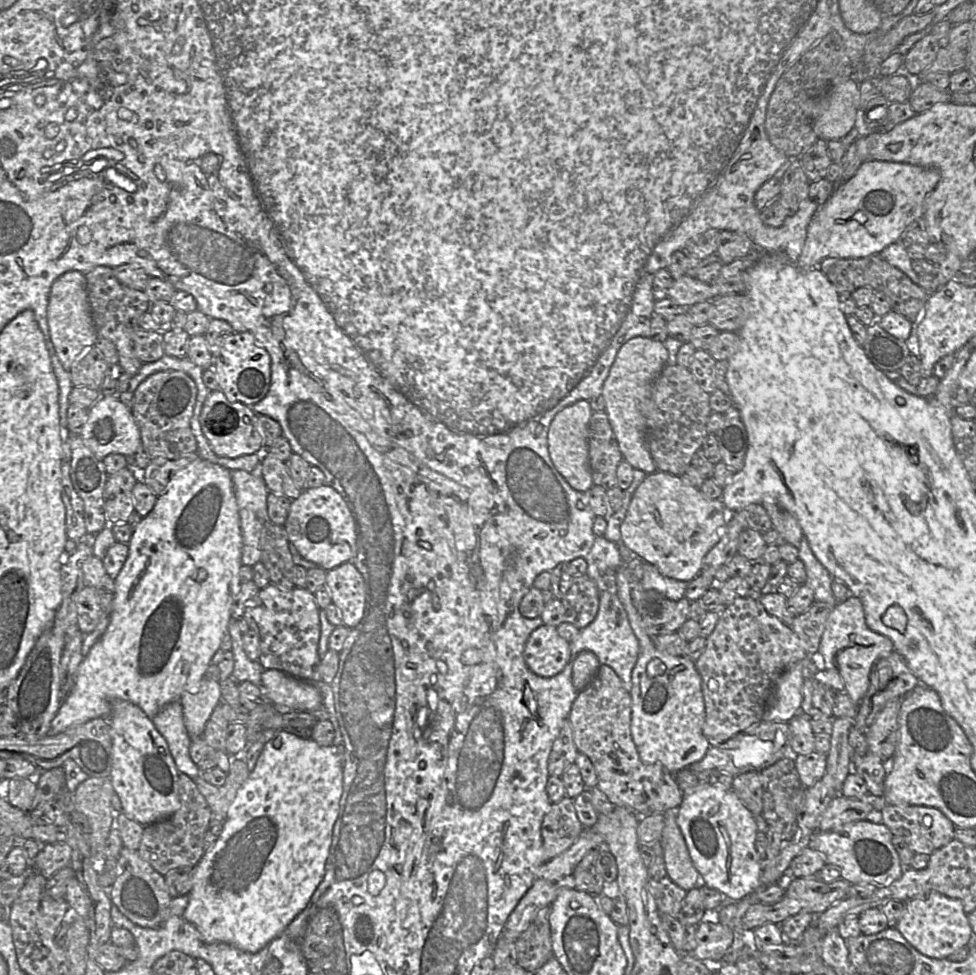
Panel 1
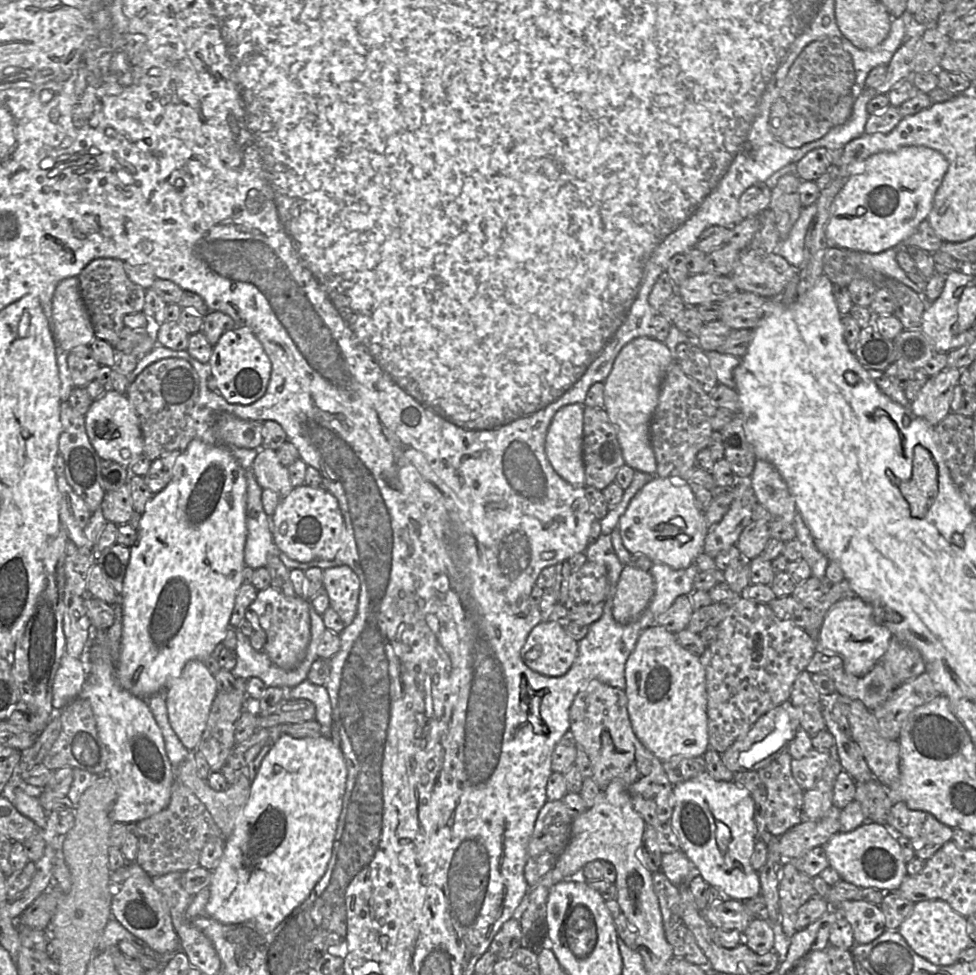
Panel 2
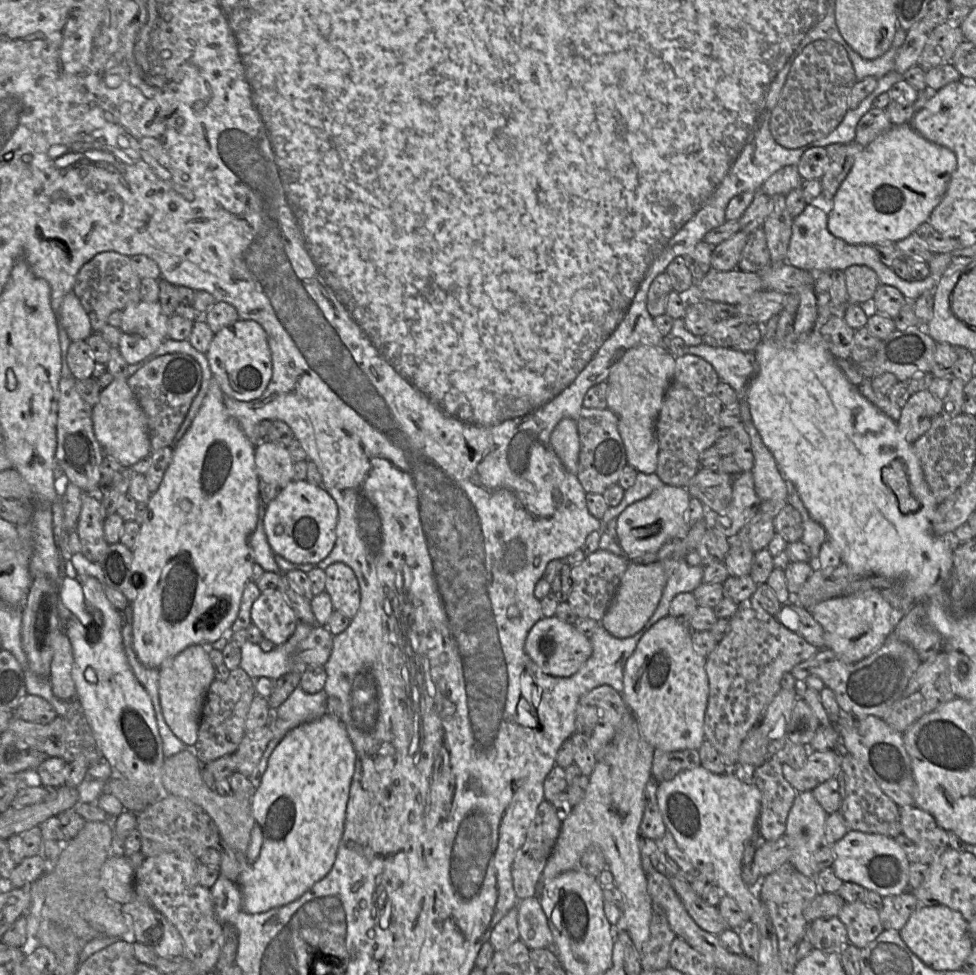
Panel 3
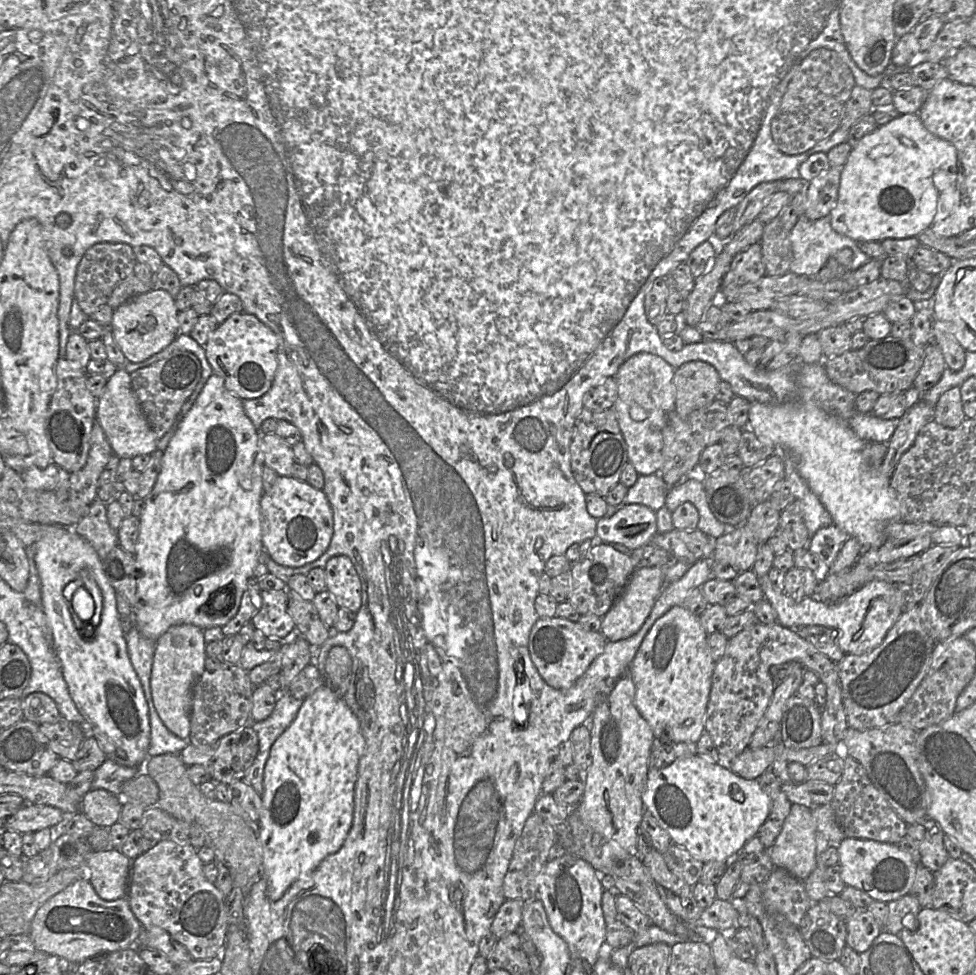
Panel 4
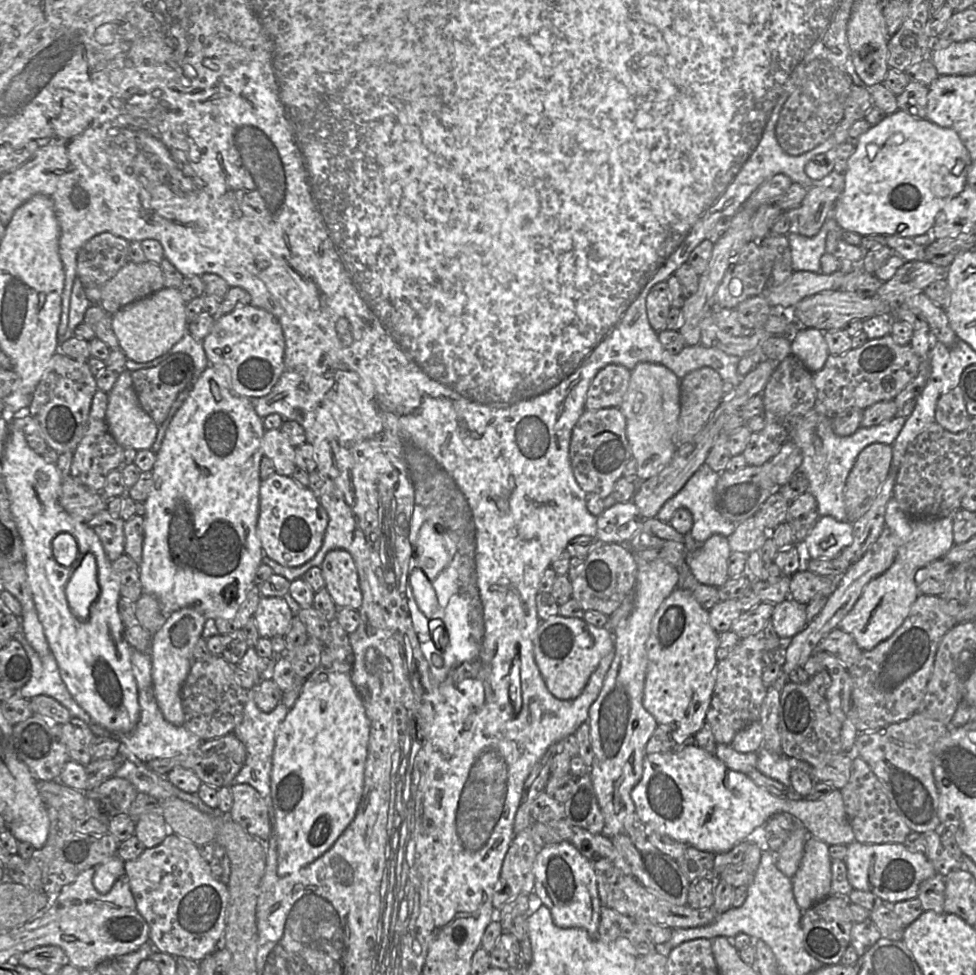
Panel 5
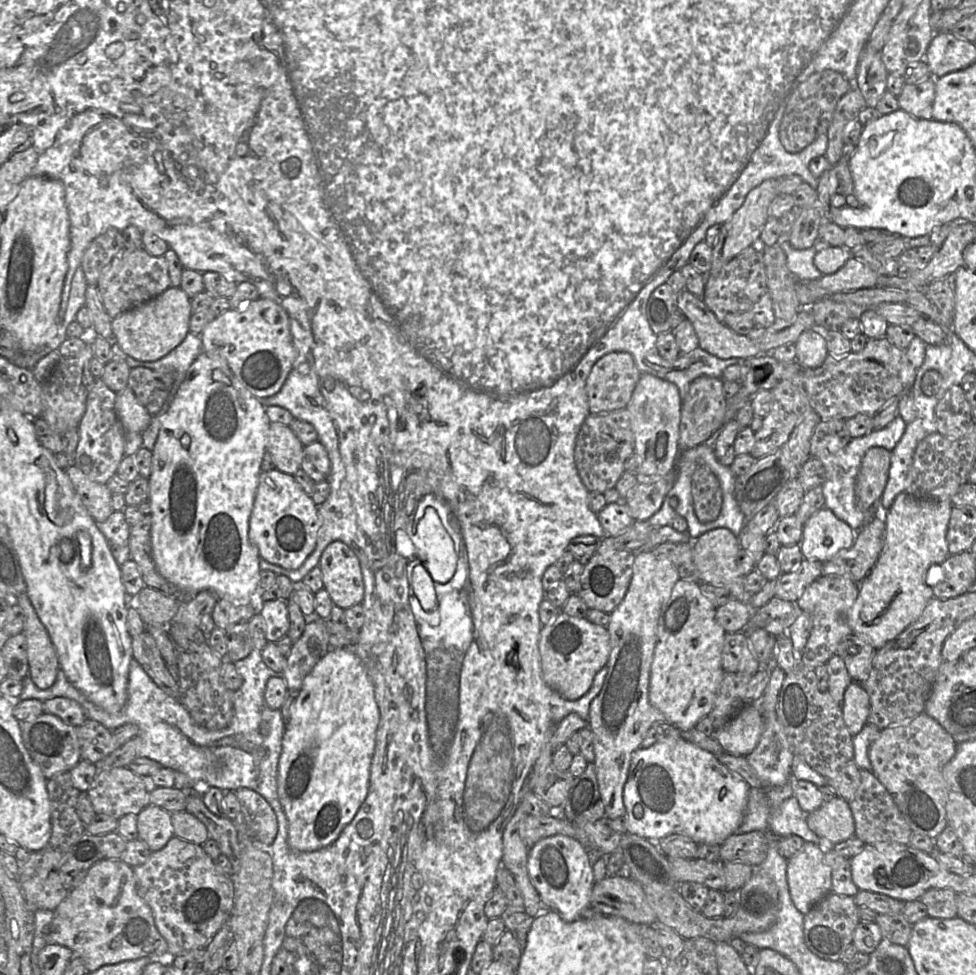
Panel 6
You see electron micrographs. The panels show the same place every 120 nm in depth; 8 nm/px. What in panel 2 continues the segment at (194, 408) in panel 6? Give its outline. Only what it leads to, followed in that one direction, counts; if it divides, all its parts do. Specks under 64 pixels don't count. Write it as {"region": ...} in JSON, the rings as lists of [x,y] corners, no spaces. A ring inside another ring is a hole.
{"region":[[[193,439],[176,459],[171,481],[146,503],[138,528],[137,540],[130,547],[130,561],[126,568],[123,591],[119,595],[120,604],[122,605],[122,635],[120,654],[116,665],[116,678],[122,688],[137,697],[147,698],[164,690],[171,679],[180,675],[188,661],[204,661],[211,656],[217,644],[223,642],[228,628],[231,628],[229,622],[237,592],[244,583],[243,570],[246,567],[244,548],[246,540],[246,470],[240,466],[225,446],[210,445],[199,439]]]}

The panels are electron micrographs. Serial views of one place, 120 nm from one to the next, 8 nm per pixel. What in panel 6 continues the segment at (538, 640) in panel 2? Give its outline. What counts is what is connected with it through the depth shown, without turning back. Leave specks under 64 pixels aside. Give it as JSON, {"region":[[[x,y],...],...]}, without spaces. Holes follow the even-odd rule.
{"region":[[[560,612],[553,622],[542,626],[538,643],[544,682],[567,700],[577,700],[591,687],[597,672],[603,668],[611,652],[608,628]]]}

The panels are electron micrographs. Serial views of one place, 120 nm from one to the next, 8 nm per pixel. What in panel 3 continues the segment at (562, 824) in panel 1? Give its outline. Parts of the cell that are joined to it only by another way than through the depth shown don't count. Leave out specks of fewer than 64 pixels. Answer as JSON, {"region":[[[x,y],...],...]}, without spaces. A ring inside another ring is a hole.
{"region":[[[544,799],[540,803],[536,816],[528,828],[525,842],[516,852],[511,868],[513,886],[519,900],[536,895],[536,885],[554,849],[561,826],[562,821],[558,818],[555,807],[550,801]]]}

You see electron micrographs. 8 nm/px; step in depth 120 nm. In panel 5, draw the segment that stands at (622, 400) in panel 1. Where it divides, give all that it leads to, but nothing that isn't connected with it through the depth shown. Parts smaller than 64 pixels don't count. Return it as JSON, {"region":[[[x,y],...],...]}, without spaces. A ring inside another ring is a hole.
{"region":[[[640,362],[630,373],[628,389],[619,407],[626,419],[626,436],[637,462],[638,482],[658,474],[677,449],[675,433],[680,415],[680,379],[663,365]]]}

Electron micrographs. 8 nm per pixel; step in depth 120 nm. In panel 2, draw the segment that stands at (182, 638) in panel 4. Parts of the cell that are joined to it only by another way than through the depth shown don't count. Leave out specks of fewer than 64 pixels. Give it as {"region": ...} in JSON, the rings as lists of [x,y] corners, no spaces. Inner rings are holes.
{"region":[[[190,660],[183,667],[180,675],[171,679],[165,688],[170,726],[188,751],[195,750],[206,727],[211,705],[218,692],[215,678],[203,661]]]}

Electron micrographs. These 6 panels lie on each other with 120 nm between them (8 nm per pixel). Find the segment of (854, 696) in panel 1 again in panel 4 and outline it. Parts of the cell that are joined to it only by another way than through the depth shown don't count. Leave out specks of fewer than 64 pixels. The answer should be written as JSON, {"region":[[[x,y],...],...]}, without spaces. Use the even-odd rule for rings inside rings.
{"region":[[[768,575],[759,577],[759,583],[776,612],[777,623],[786,628],[812,625],[834,628],[839,633],[838,643],[845,655],[862,655],[877,648],[903,613],[895,584],[885,581],[869,582],[837,602],[821,602],[811,597],[795,602],[785,591],[775,587]]]}

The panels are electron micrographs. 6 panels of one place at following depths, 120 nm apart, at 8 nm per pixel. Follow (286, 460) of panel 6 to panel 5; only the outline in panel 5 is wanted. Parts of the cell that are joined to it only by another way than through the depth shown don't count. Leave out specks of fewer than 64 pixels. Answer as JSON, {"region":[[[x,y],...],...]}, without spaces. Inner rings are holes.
{"region":[[[280,429],[266,430],[263,436],[263,454],[274,464],[276,473],[291,476],[294,472],[296,448]]]}

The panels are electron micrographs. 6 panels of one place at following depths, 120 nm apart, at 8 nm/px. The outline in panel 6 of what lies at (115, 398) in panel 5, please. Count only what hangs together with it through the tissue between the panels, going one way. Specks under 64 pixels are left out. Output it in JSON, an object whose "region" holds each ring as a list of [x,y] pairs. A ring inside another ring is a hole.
{"region":[[[129,386],[116,395],[115,410],[126,431],[142,434],[149,426],[152,415],[139,403]]]}

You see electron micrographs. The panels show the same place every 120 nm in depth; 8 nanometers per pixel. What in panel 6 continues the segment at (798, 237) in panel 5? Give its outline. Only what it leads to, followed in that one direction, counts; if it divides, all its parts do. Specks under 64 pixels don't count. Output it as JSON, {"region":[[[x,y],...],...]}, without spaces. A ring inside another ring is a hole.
{"region":[[[819,240],[810,248],[797,250],[789,242],[781,242],[779,245],[787,257],[789,270],[797,277],[799,281],[811,281],[819,279],[823,274],[814,265],[815,254],[824,247],[830,247],[821,243]]]}

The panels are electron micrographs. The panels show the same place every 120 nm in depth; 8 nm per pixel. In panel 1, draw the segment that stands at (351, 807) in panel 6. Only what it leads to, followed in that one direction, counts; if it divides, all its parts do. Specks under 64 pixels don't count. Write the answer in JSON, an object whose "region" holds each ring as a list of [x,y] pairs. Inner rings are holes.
{"region":[[[287,731],[278,732],[266,742],[253,771],[249,773],[248,778],[237,792],[229,807],[220,836],[212,846],[205,849],[199,862],[193,866],[193,886],[187,894],[189,902],[183,914],[184,919],[193,924],[208,943],[223,942],[249,953],[262,950],[306,908],[312,895],[322,882],[332,841],[332,831],[339,813],[342,791],[343,767],[338,757],[332,752],[332,748],[319,746],[313,740],[298,737]]]}

